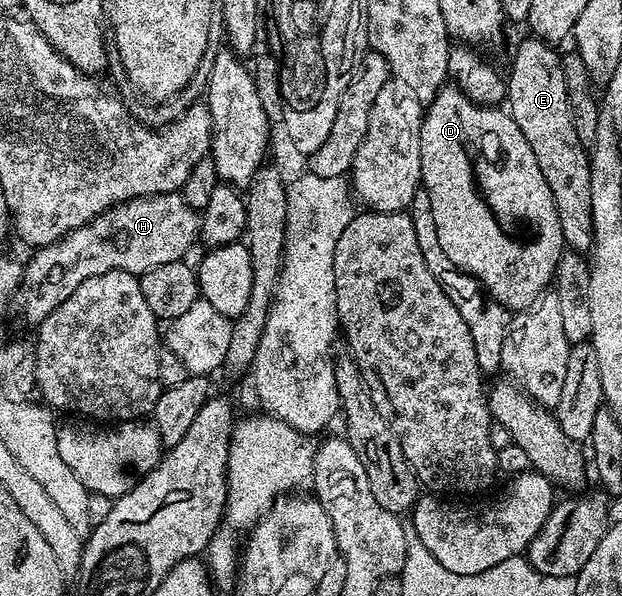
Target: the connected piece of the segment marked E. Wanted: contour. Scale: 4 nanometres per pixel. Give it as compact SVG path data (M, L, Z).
M528 38L513 52L513 65L507 71L507 111L513 121L523 130L523 138L531 150L535 150L535 159L547 186L551 186L551 198L559 214L559 226L563 230L566 245L573 250L589 250L593 247L593 223L591 222L591 174L589 173L590 153L581 144L572 125L571 106L568 105L567 82L564 78L564 66L558 49L545 40Z

